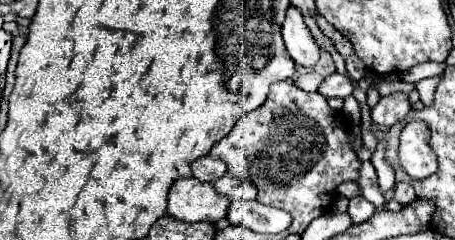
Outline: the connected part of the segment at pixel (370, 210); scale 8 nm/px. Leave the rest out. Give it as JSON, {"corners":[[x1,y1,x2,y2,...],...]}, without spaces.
{"corners":[[353,197,353,199,349,199,347,213,351,215,353,223,361,223,361,221,369,219,375,213,375,207,369,205,369,201,365,201,363,197]]}

